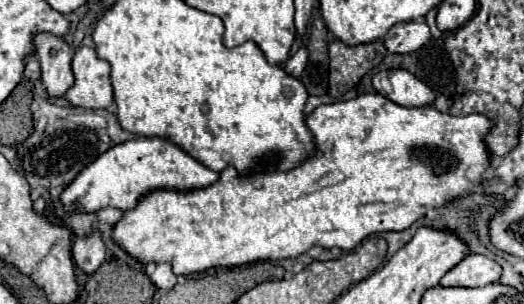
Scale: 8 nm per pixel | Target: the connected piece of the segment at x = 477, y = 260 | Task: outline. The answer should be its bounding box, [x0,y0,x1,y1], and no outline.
[441,254,503,288]

